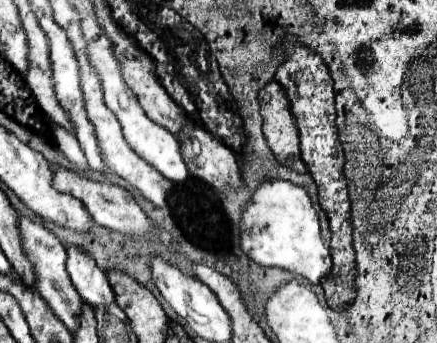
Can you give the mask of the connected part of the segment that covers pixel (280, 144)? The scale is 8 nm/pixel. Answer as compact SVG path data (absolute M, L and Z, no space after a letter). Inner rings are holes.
M277 81L267 83L259 91L259 103L263 115L263 133L275 159L289 169L305 173L307 167L299 153L299 131L283 87Z

